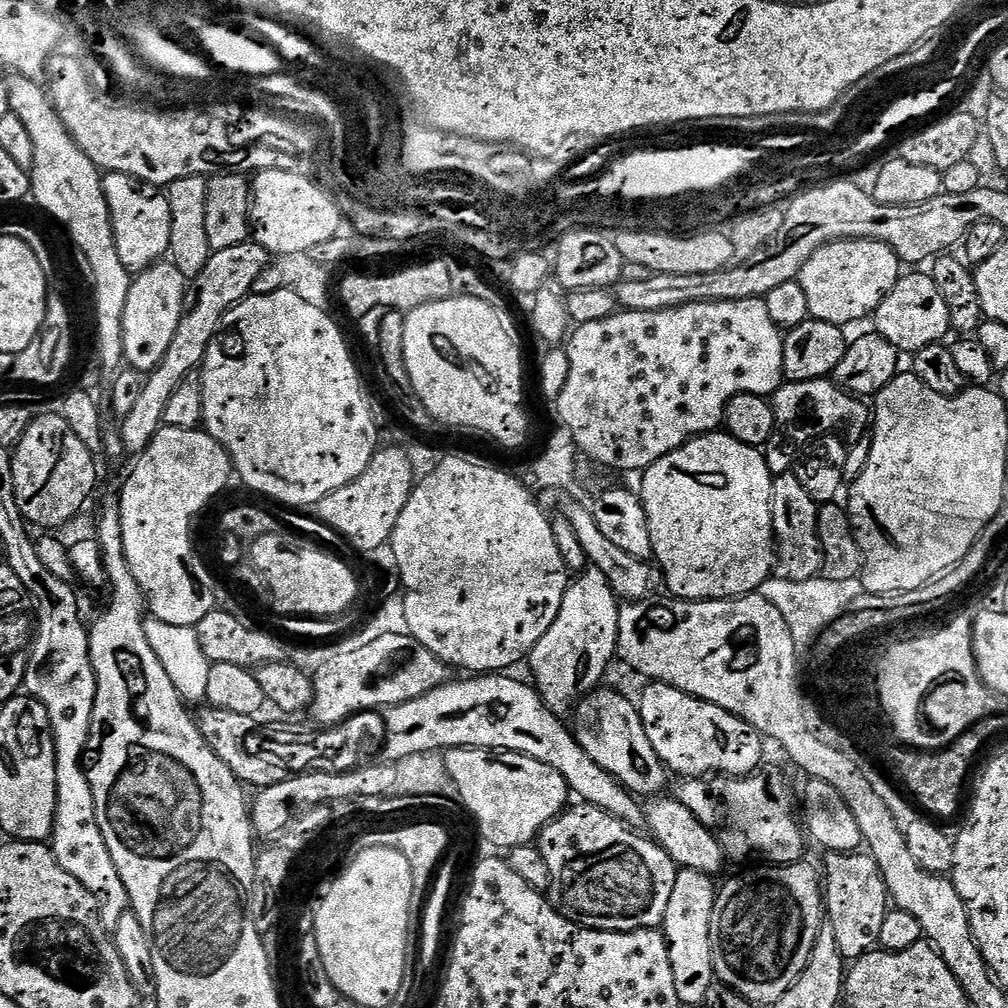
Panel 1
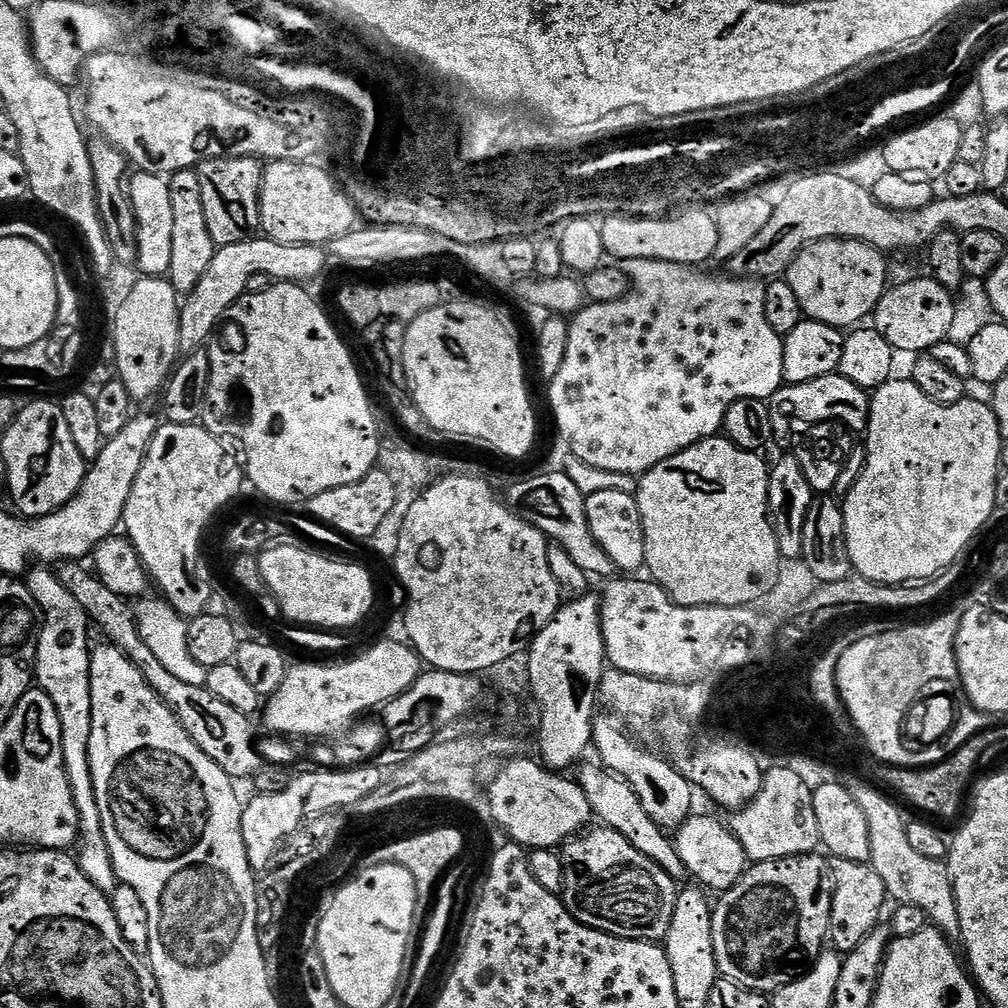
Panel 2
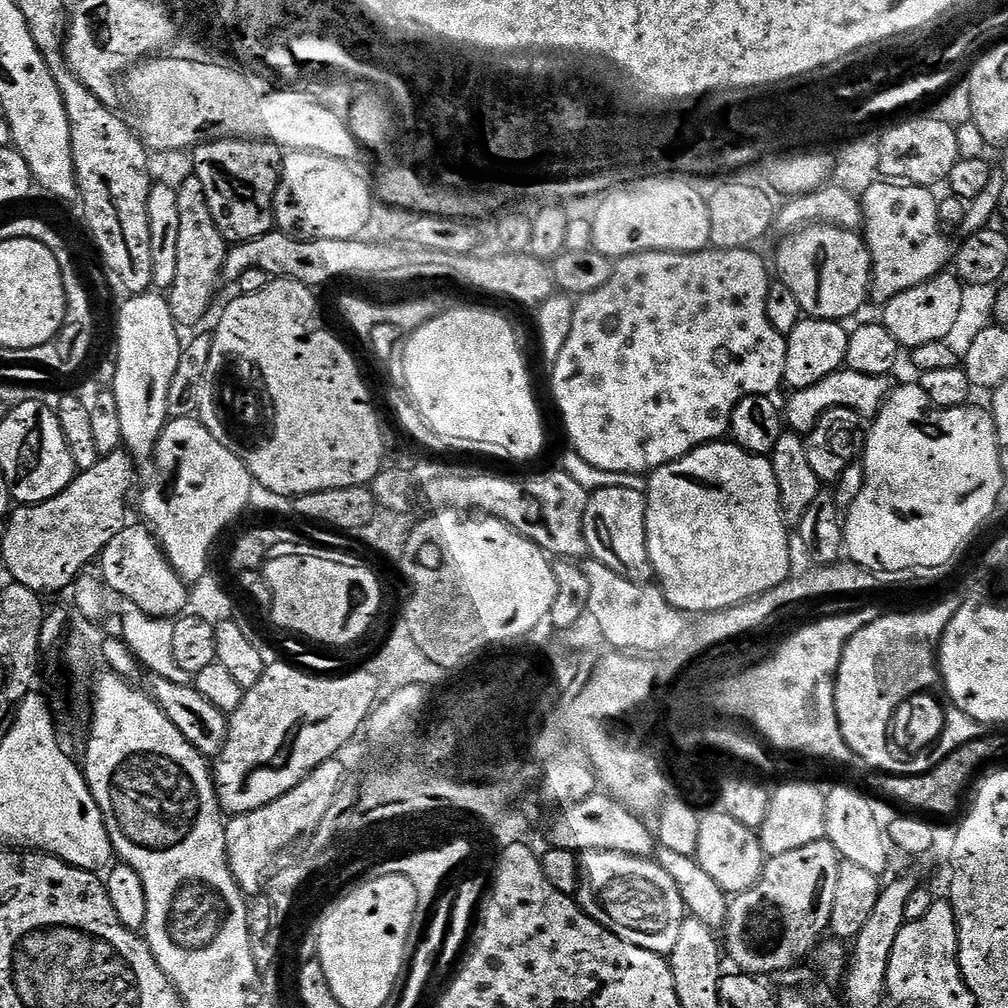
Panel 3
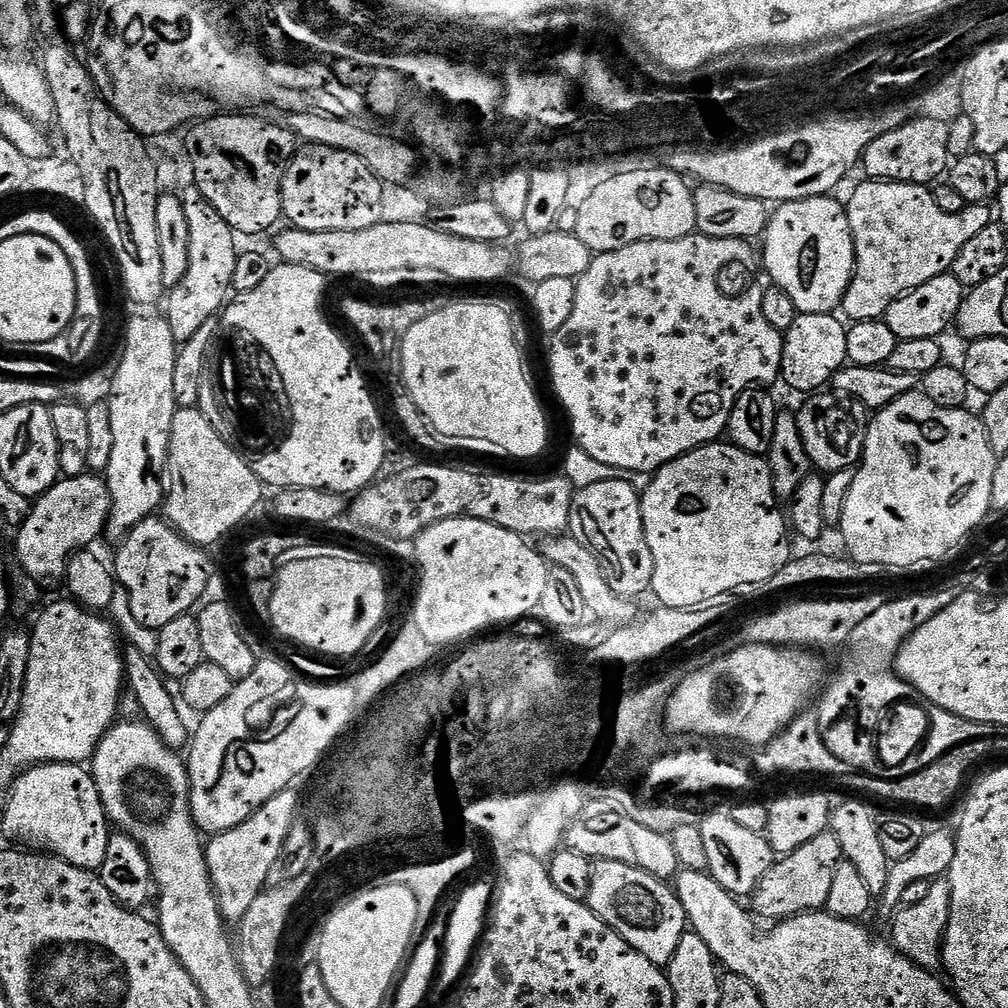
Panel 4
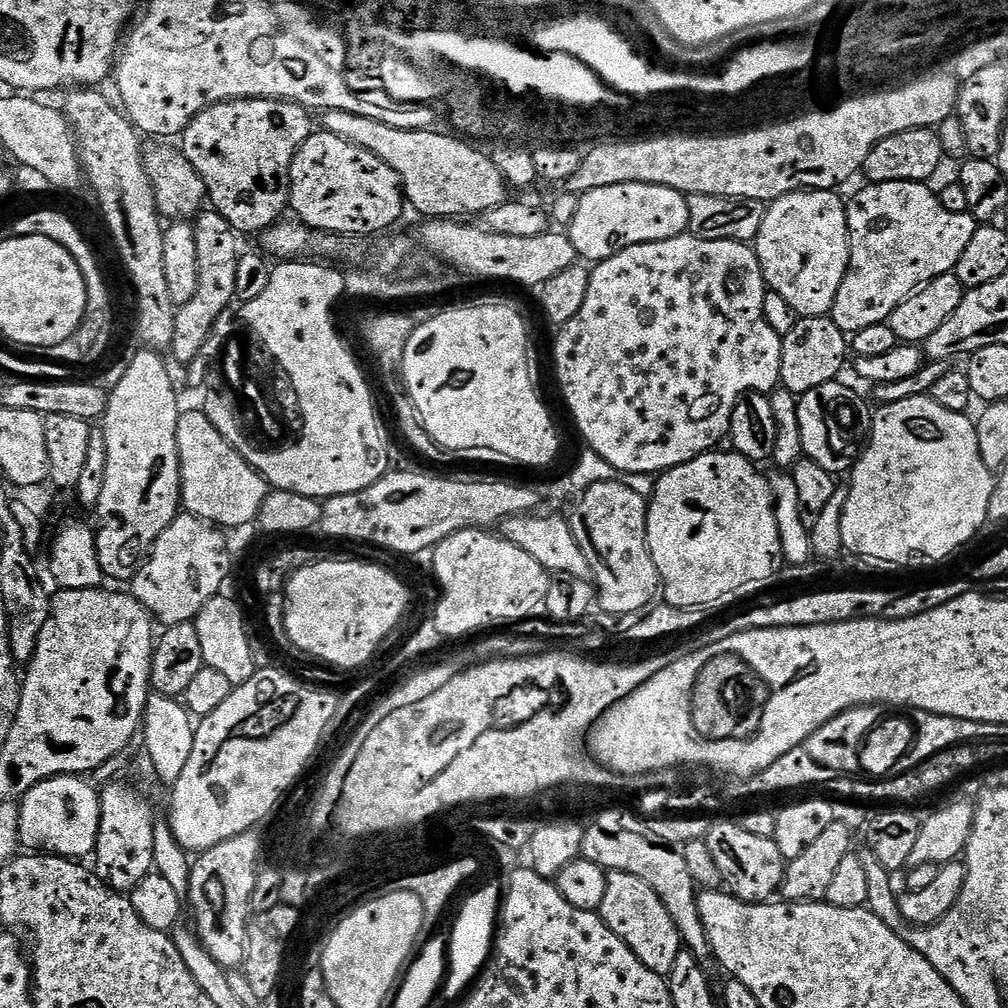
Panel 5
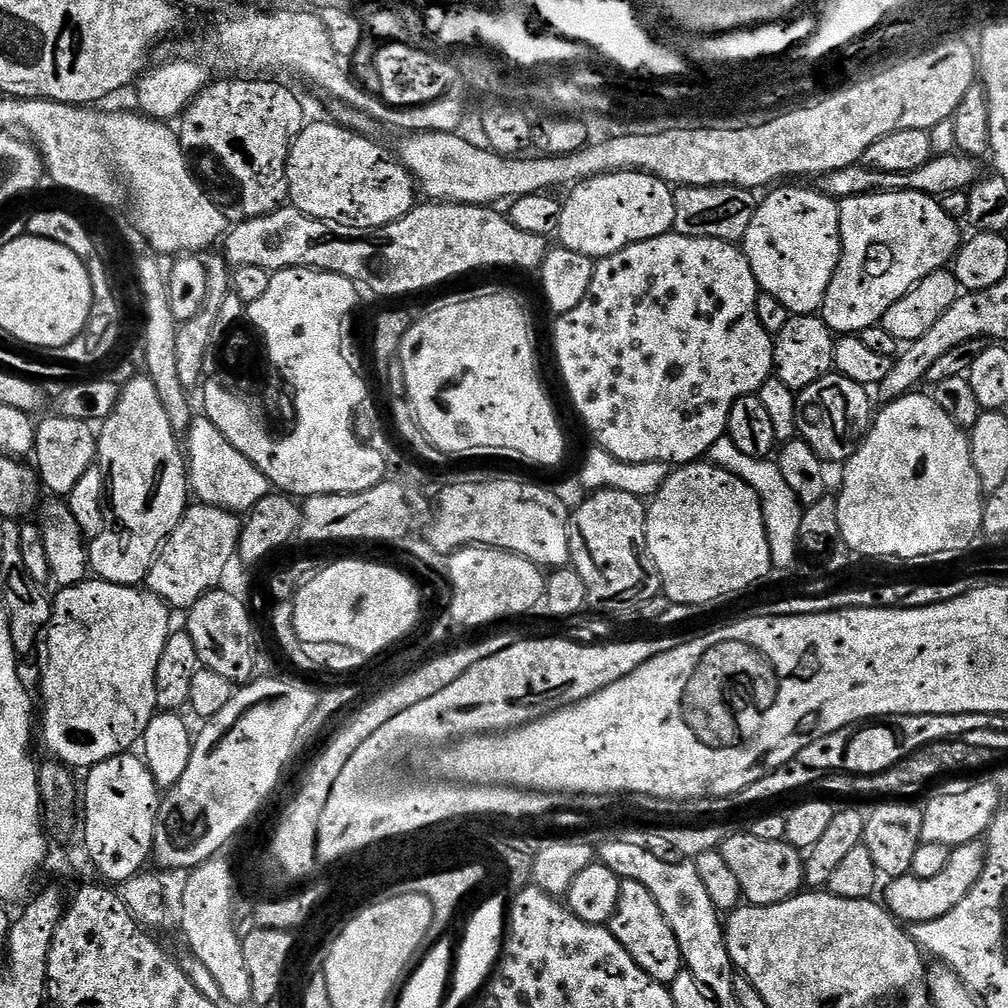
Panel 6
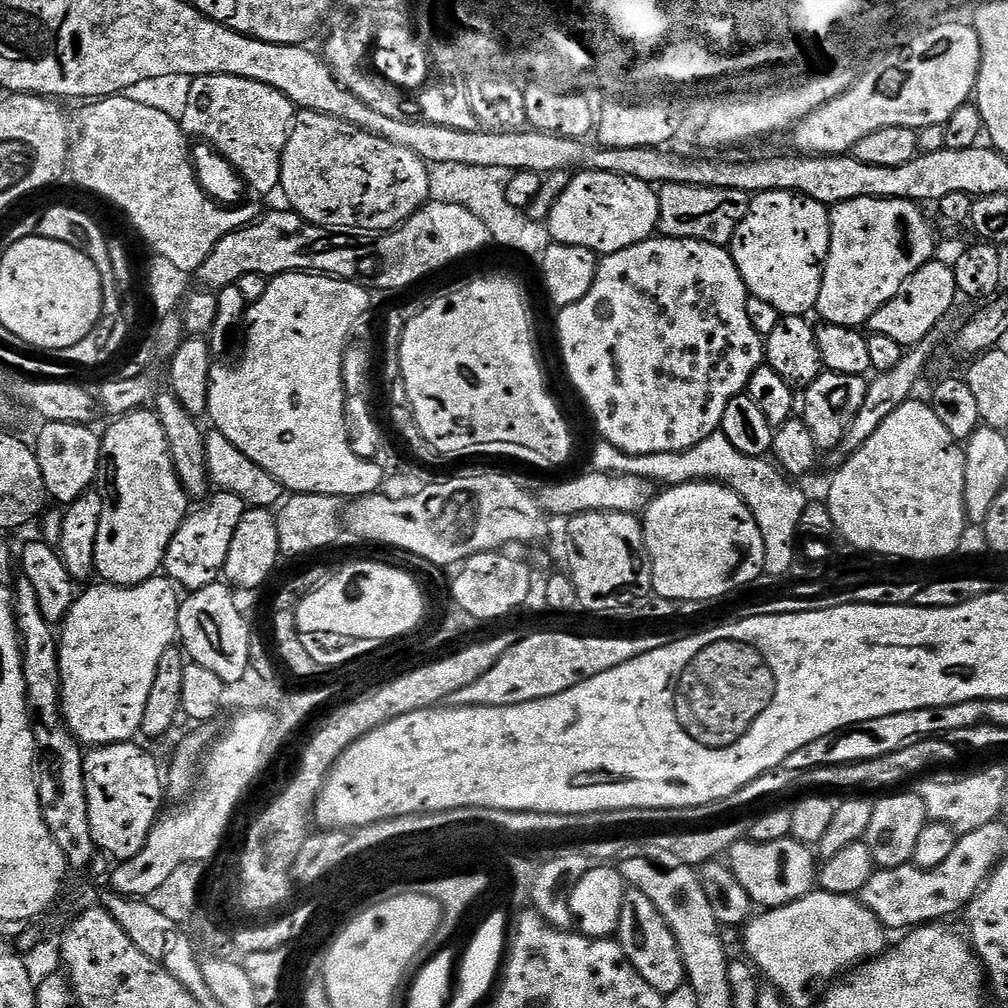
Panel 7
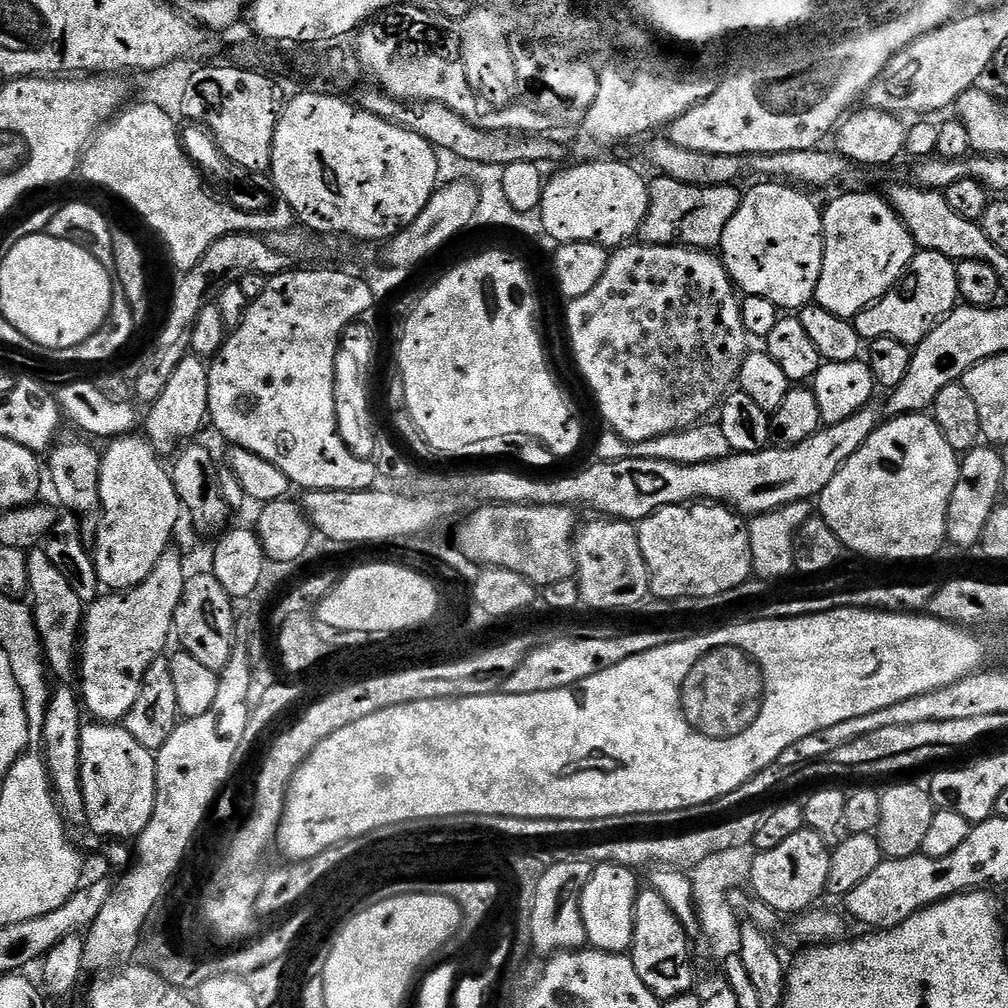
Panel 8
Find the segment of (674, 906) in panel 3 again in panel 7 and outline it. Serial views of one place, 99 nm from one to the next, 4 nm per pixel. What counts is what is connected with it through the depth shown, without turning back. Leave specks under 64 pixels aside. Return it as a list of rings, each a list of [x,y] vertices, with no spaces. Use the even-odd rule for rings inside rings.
[[[635,890],[625,891],[618,939],[634,970],[638,970],[638,974],[642,974],[642,978],[646,978],[646,982],[650,982],[654,990],[667,994],[685,987],[684,963],[678,950],[678,942],[662,914],[658,914],[654,902],[650,902],[646,894]]]

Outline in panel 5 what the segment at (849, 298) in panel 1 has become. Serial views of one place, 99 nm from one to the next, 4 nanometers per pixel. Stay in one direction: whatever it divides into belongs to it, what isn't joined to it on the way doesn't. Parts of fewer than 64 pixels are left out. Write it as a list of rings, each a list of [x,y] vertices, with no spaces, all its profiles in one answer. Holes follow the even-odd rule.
[[[836,190],[791,192],[771,201],[764,209],[762,230],[758,230],[754,241],[756,257],[762,266],[765,285],[782,294],[782,298],[794,306],[797,317],[828,316],[834,306],[834,298],[838,298],[838,286],[842,286],[842,278],[846,278],[850,258],[848,209],[845,197],[838,193]]]

